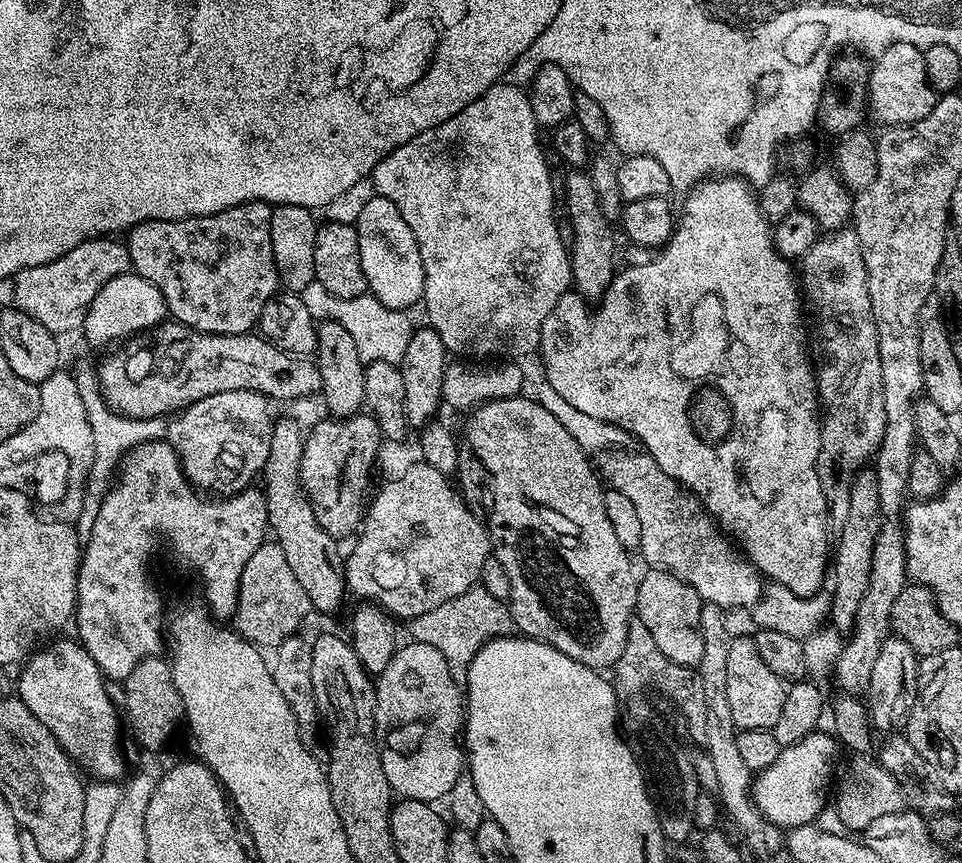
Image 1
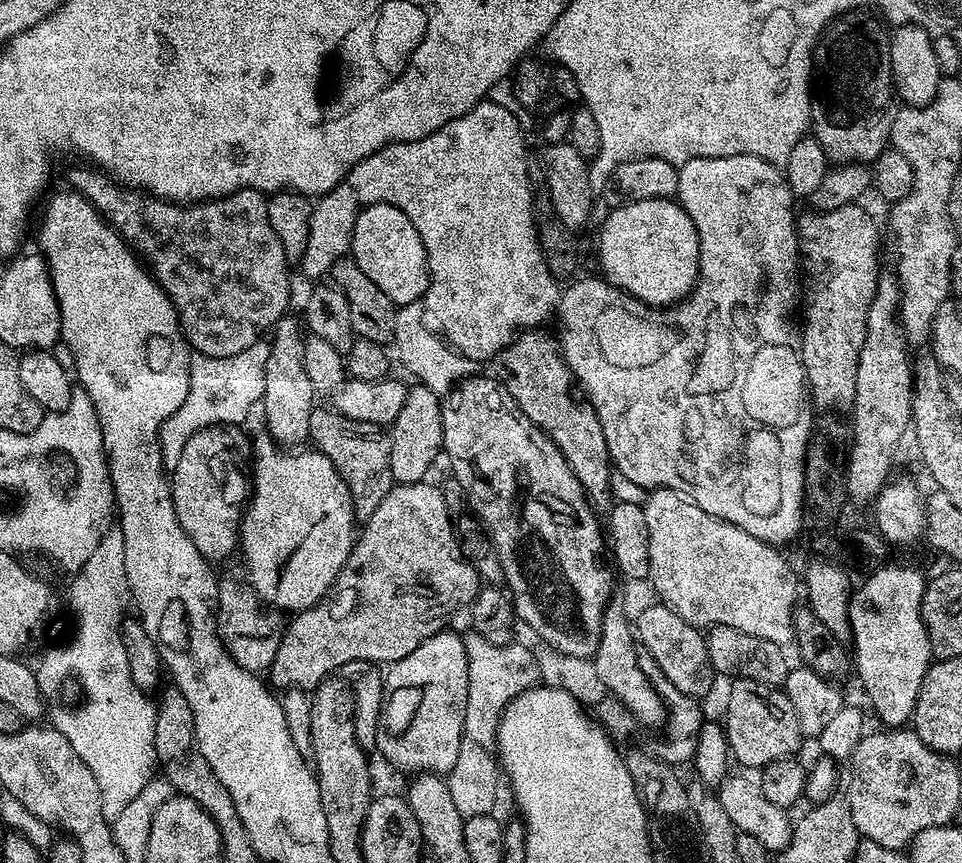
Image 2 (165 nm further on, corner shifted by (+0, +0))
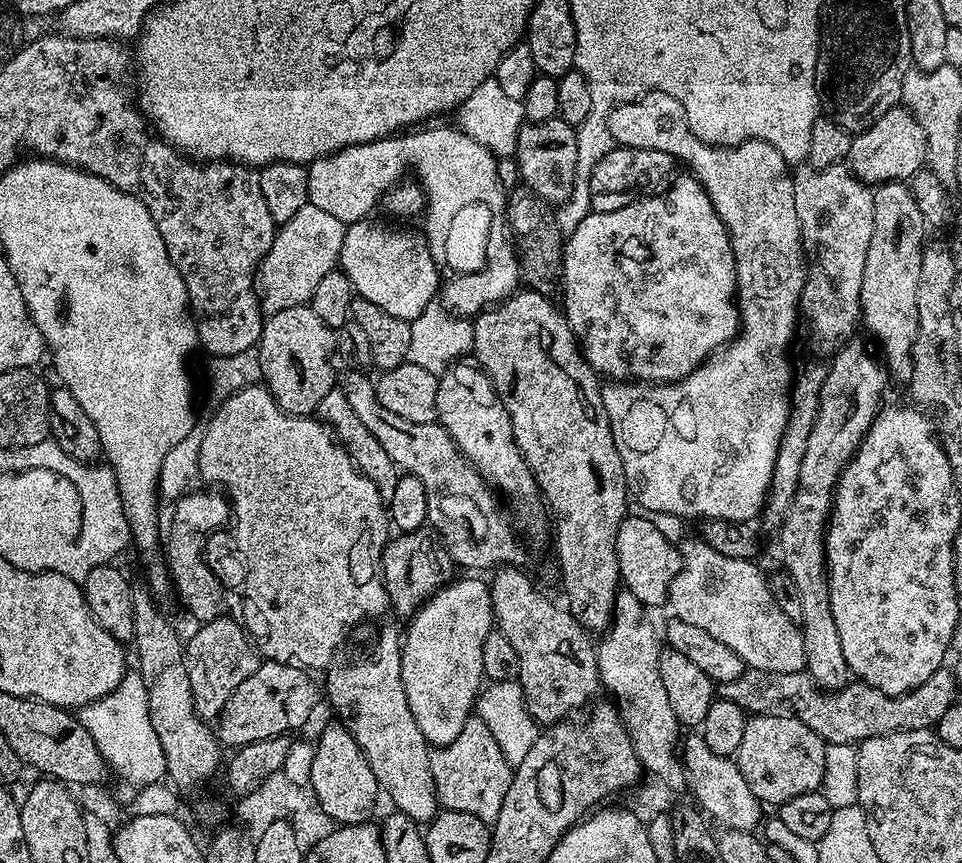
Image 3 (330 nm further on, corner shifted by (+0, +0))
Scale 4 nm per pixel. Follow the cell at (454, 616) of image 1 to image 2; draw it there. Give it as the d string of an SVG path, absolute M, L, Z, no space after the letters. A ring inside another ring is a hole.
M469 631L464 636L468 659L468 689L466 690L466 718L464 739L478 742L478 746L492 750L496 746L496 735L506 706L518 694L541 683L539 667L531 647L521 642L498 645L486 642L482 634Z

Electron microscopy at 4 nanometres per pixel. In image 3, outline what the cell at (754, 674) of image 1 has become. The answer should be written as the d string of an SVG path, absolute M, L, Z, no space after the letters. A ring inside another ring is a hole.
M791 714L783 716L753 715L746 726L746 734L742 734L742 746L738 746L734 759L737 766L740 767L740 772L746 778L750 790L754 790L757 798L765 805L779 806L798 794L814 792L821 787L826 766L825 747L826 741L821 736L814 734L814 730L810 730L810 726L798 722L798 718L794 718Z

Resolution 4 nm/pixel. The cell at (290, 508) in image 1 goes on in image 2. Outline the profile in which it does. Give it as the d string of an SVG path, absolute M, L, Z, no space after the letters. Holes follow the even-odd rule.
M292 314L285 315L274 326L276 337L269 343L269 357L266 361L266 386L262 399L264 424L267 435L281 446L300 446L308 440L310 414L314 407L314 389L304 365L304 336L302 324Z

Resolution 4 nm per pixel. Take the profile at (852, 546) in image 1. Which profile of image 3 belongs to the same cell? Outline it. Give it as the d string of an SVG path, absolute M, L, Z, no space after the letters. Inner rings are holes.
M907 183L881 184L873 191L872 197L874 234L870 234L870 250L866 250L866 266L862 270L860 314L863 327L868 327L869 334L876 339L875 347L882 357L884 367L888 369L889 377L893 381L908 382L912 379L912 347L918 334L918 273L922 271L926 221L922 210L918 210L918 202L914 202L914 194Z

